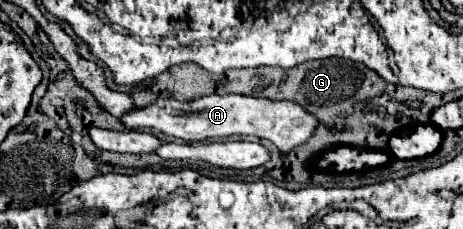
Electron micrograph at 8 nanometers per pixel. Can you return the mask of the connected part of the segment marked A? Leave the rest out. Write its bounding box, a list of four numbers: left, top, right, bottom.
[120,95,318,153]

